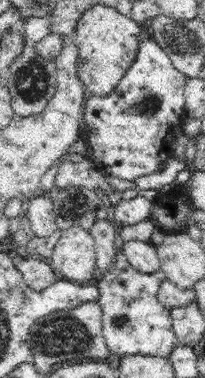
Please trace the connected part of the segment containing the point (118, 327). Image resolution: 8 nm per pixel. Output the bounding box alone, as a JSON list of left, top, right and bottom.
[94,246,177,357]

